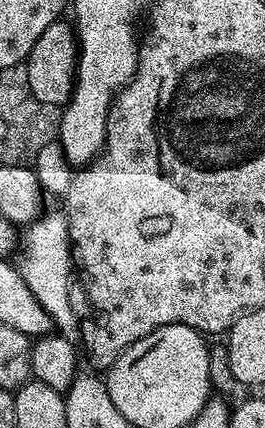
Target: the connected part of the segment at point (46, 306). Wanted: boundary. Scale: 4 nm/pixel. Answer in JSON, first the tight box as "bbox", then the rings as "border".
{"bbox":[19,209,79,336],"border":[[[60,209],[42,213],[40,218],[24,227],[25,235],[19,238],[19,273],[25,286],[33,293],[33,298],[48,314],[54,327],[66,336],[78,333],[79,321],[73,311],[73,298],[69,295],[69,274],[74,273],[73,255],[69,245],[67,220]]]}

